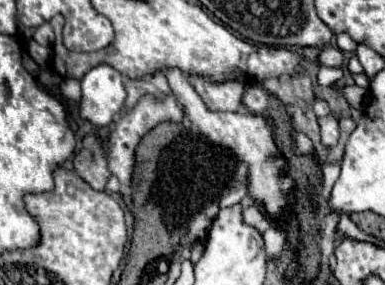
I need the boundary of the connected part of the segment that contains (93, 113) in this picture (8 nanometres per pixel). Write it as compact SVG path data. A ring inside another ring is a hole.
M98 65L82 79L80 117L96 127L106 127L112 123L114 115L122 111L124 99L122 75L110 65Z

